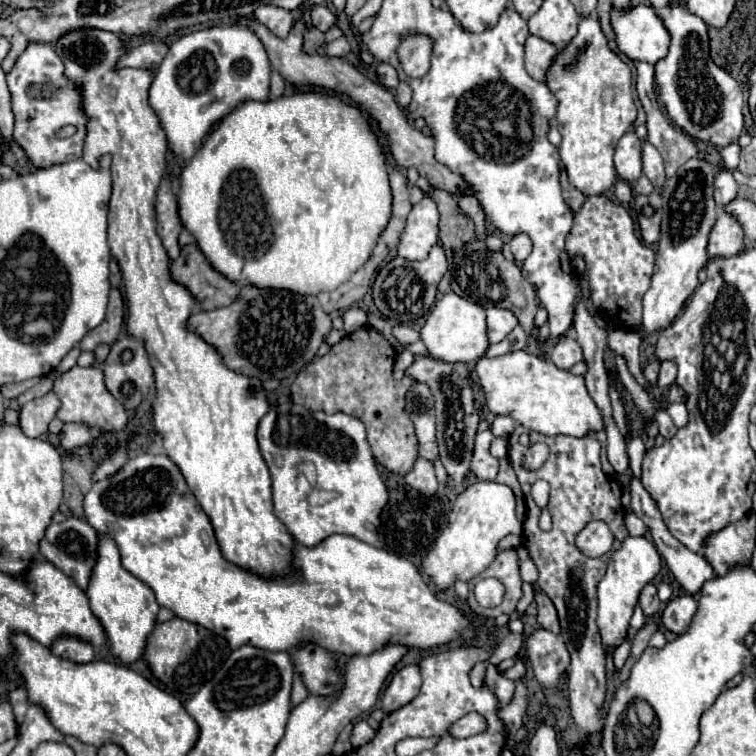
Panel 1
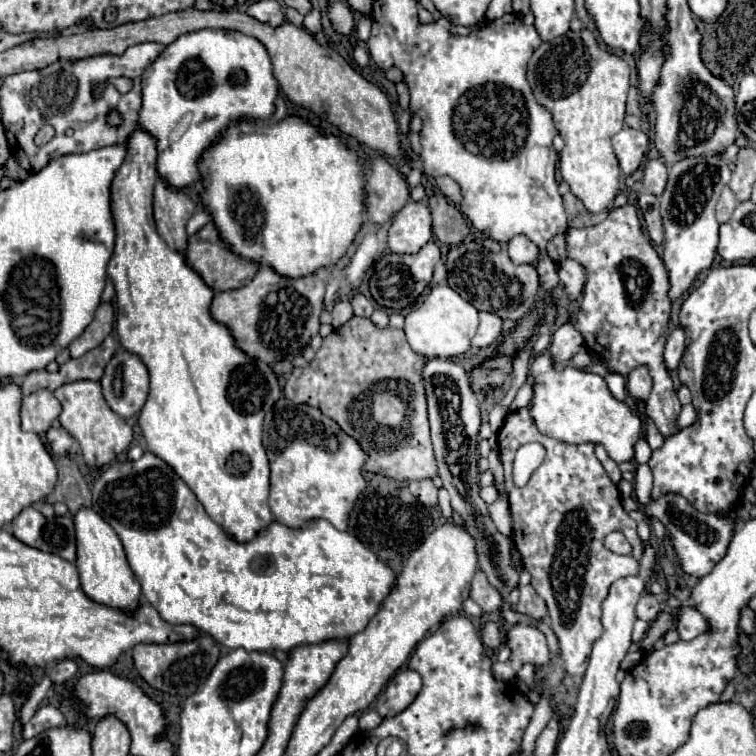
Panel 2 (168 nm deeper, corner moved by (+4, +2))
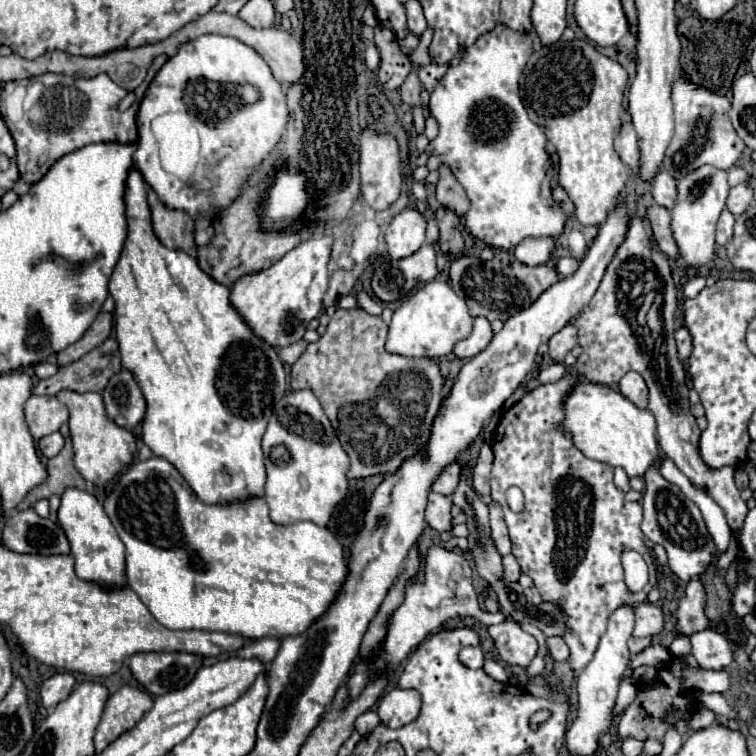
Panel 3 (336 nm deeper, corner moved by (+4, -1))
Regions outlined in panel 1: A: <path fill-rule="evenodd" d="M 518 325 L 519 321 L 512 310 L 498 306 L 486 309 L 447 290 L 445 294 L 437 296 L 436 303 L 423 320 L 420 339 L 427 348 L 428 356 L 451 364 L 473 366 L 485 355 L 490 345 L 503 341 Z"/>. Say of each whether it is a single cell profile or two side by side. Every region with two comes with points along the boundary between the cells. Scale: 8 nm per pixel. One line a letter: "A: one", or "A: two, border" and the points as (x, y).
A: two, border (486, 309), (486, 334), (490, 344)

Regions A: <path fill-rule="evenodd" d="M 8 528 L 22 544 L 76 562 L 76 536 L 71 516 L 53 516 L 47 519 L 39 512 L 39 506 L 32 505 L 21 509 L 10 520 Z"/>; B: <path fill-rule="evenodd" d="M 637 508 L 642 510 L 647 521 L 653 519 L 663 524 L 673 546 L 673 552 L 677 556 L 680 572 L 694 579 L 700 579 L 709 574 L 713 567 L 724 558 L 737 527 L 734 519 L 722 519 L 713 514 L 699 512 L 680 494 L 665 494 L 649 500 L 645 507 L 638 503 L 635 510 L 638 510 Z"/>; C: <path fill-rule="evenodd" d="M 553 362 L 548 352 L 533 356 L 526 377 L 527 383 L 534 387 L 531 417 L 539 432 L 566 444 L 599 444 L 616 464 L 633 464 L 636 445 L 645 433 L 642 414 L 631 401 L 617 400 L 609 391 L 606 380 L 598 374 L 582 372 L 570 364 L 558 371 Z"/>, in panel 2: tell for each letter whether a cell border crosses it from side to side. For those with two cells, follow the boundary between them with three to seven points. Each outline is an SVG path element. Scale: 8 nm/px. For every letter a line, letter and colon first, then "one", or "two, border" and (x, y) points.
A: one
B: one
C: one

